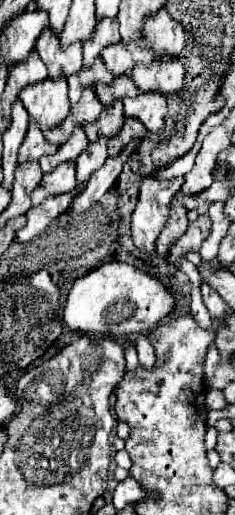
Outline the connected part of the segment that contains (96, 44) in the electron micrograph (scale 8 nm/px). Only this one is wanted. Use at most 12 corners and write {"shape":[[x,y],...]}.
{"shape":[[103,17],[83,43],[83,64],[90,67],[105,45],[119,41],[119,21]]}

